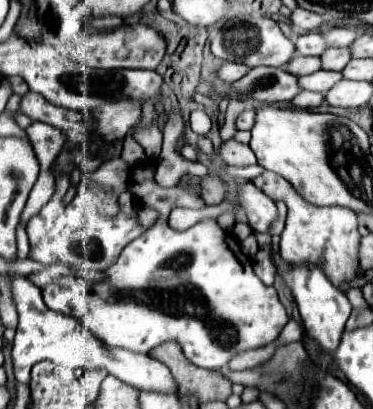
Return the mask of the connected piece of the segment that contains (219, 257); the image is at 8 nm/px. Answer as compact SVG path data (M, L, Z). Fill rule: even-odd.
M138 164L130 168L126 192L134 194L144 206L156 210L158 220L122 250L114 266L106 270L108 280L88 284L82 278L58 278L48 284L42 290L42 298L50 310L76 318L110 348L118 346L134 349L138 353L149 353L152 348L168 340L190 342L190 362L208 370L222 368L234 354L266 346L278 338L280 330L290 318L280 304L274 286L264 286L254 274L252 262L242 254L236 236L224 232L214 218L206 218L184 232L172 230L168 226L168 214L174 208L204 208L204 200L190 186L162 190L162 186L158 186L154 180L154 164Z

